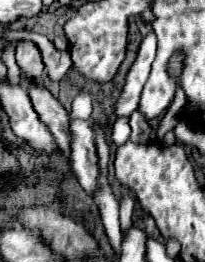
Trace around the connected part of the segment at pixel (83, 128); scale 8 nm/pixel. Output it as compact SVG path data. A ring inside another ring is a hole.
M70 121L72 131L72 171L82 185L82 189L94 197L98 189L98 177L100 177L100 165L98 165L98 153L94 143L94 131L90 127L90 121Z

